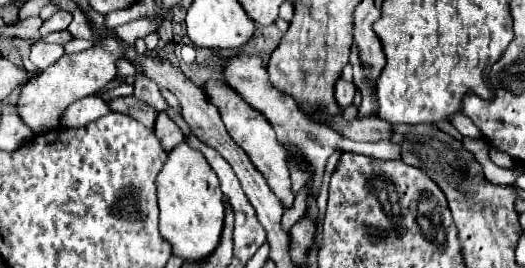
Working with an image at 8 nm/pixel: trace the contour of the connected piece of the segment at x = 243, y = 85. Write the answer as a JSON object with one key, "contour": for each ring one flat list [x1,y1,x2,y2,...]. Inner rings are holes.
{"contour":[[235,57,229,61,227,69,225,69,225,81,227,85,231,85,233,89,237,89,237,93,249,103,253,105,255,109,259,109,261,113,265,113,265,117,269,117,269,123,277,129,277,141,281,141,281,145,297,145,297,149,301,149,301,153,305,155,305,159,311,163,313,167,313,189,311,194,317,198,319,190,322,185,323,171,325,171,325,163,329,159,329,155,335,151,335,149,341,149,341,151,353,151,353,153,369,153,373,157,381,157,381,159,401,159,401,147,397,143,391,143,391,141,379,141,379,143,355,143,355,141,349,141,345,137,341,137,335,129,329,129,327,125,321,125,321,123,315,123,311,121,309,117,305,117,293,97,287,97,287,95,281,95,277,93,277,89,271,87,271,83,267,81,267,69,263,67,261,59,259,57]]}

